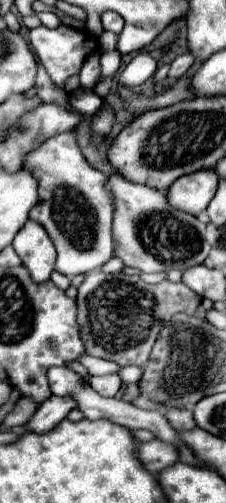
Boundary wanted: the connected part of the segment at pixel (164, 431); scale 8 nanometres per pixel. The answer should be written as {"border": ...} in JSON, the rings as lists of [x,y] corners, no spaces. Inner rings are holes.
{"border":[[[49,368],[47,378],[49,378],[49,384],[51,384],[53,394],[55,394],[55,396],[69,396],[69,398],[73,398],[75,404],[77,404],[77,408],[85,414],[85,418],[89,418],[89,420],[107,418],[107,420],[111,420],[111,422],[115,422],[115,424],[119,424],[119,426],[131,428],[131,430],[147,428],[147,430],[151,430],[159,440],[165,440],[165,442],[175,444],[175,446],[179,448],[179,452],[181,452],[181,462],[193,464],[193,466],[197,464],[197,460],[195,460],[195,456],[191,454],[191,450],[189,450],[185,444],[181,444],[181,442],[177,440],[177,432],[169,426],[167,418],[165,418],[161,412],[157,412],[157,410],[143,410],[143,408],[137,408],[137,406],[133,406],[133,404],[129,404],[129,402],[123,402],[123,400],[117,400],[117,398],[103,398],[103,396],[99,396],[99,394],[91,388],[91,384],[87,384],[85,378],[81,378],[79,374],[75,374],[75,372],[69,370],[69,368]]]}

